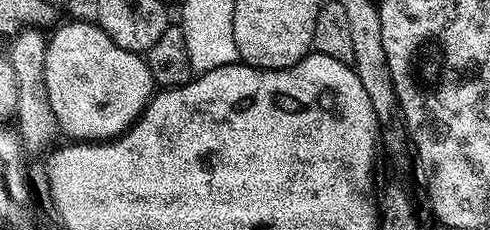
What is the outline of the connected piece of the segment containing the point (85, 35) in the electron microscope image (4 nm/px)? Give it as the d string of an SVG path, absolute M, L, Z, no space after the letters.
M61 22L59 26L51 32L50 38L48 39L48 52L46 53L46 93L50 97L50 109L54 109L56 126L63 134L65 131L70 137L69 140L72 141L111 141L123 135L124 132L140 118L140 114L142 114L144 108L148 106L148 101L154 94L154 82L151 69L137 52L122 49L95 22L63 23L64 22Z

